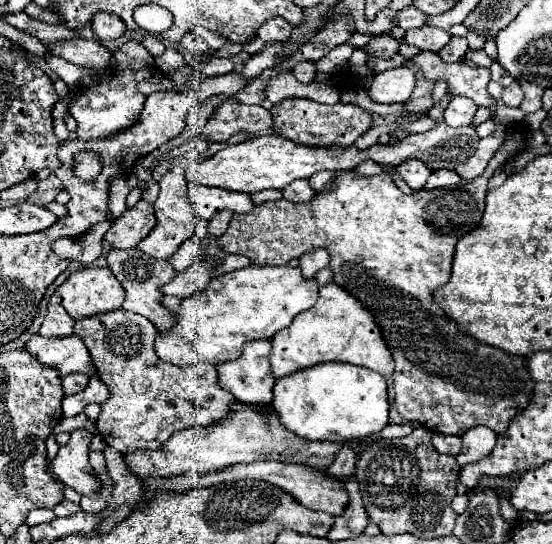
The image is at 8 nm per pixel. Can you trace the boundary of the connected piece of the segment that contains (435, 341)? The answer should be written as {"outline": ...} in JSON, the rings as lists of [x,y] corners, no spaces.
{"outline":[[[514,134],[504,144],[504,150],[498,150],[486,174],[480,178],[460,182],[444,190],[420,190],[410,196],[394,184],[390,174],[362,176],[356,172],[336,172],[334,182],[326,184],[322,192],[314,194],[308,204],[276,200],[264,202],[248,214],[234,214],[228,230],[218,240],[218,246],[224,250],[224,254],[242,254],[250,260],[250,264],[268,266],[286,264],[288,260],[298,258],[314,246],[326,248],[328,254],[332,254],[330,268],[334,272],[334,282],[362,300],[382,328],[386,344],[396,362],[392,378],[396,392],[394,404],[398,414],[404,420],[420,424],[438,434],[462,436],[466,430],[480,424],[500,434],[508,428],[508,422],[514,418],[514,414],[530,402],[532,380],[526,368],[526,358],[510,358],[498,348],[490,348],[488,344],[464,336],[456,324],[436,306],[432,300],[432,290],[450,280],[456,242],[474,228],[472,222],[480,222],[482,218],[490,174],[502,168],[508,158],[516,154],[516,150],[522,146],[522,140],[522,134]]]}

